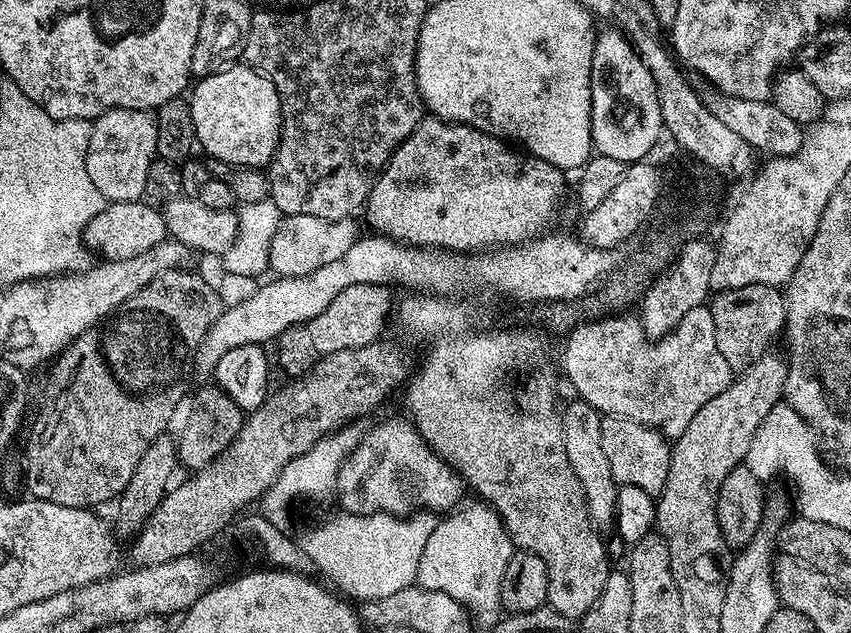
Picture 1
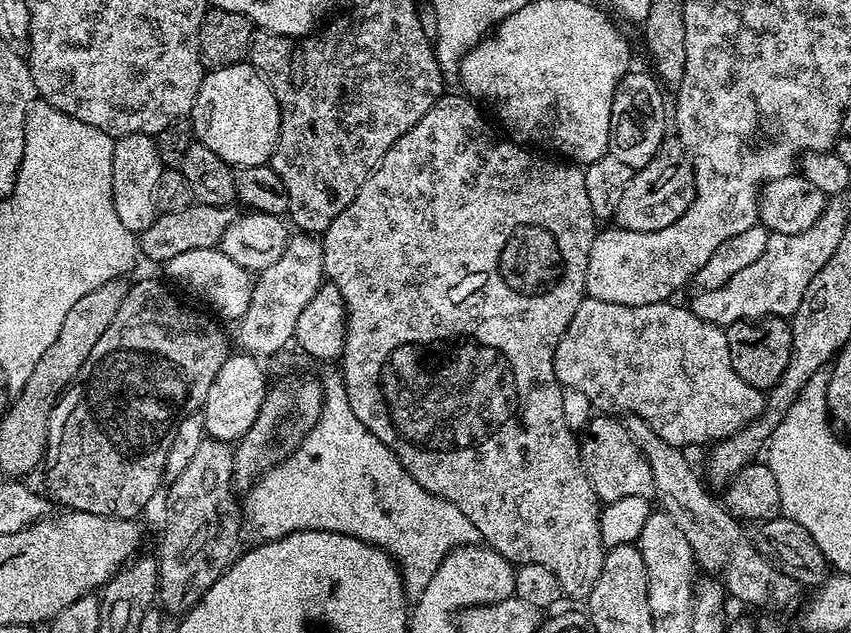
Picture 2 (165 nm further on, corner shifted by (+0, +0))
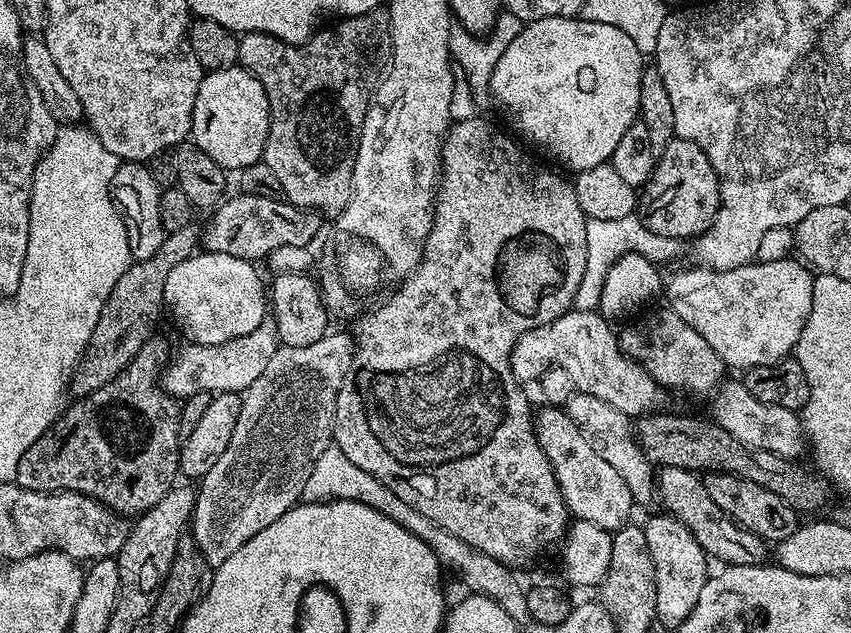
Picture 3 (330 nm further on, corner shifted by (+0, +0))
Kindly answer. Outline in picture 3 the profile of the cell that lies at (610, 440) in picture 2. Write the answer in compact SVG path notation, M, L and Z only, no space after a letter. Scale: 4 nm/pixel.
M544 406L541 409L534 416L536 437L554 470L569 513L575 519L594 522L594 526L602 526L610 533L623 528L629 523L631 516L628 515L634 509L630 486L626 486L618 470L614 470L614 466L610 466L610 462L606 462L594 450L594 446L582 434L582 430L574 426L563 407Z

